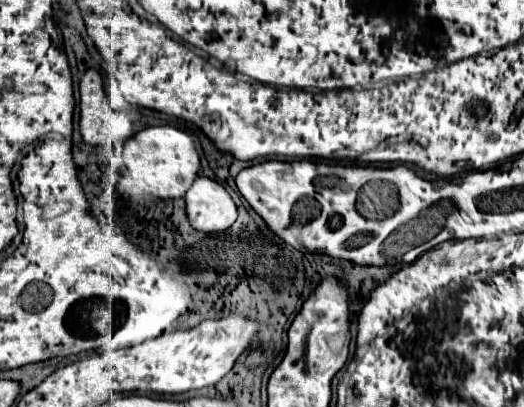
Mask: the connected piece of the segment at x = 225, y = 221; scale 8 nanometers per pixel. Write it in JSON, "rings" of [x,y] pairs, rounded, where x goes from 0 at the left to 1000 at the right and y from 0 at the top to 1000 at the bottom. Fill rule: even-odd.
{"rings":[[[376,432],[353,477],[357,541],[387,575],[418,575],[445,555],[452,511],[433,467],[395,432]]]}

